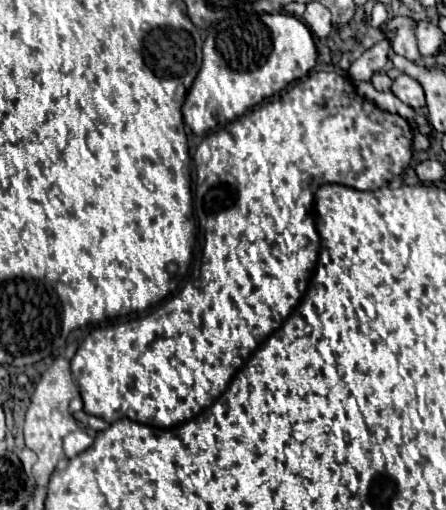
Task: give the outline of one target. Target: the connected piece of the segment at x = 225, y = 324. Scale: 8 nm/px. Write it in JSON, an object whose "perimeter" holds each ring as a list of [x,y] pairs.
{"perimeter":[[[312,72],[312,74],[308,74],[308,78],[300,80],[294,88],[290,88],[278,100],[268,100],[262,106],[254,106],[244,116],[240,116],[234,122],[228,122],[224,128],[212,132],[194,154],[194,164],[196,172],[198,172],[194,200],[196,200],[196,212],[200,218],[200,226],[204,232],[204,246],[202,246],[202,260],[200,260],[198,274],[192,274],[190,282],[186,282],[186,286],[172,298],[168,298],[168,300],[164,298],[164,300],[152,304],[152,306],[160,304],[158,308],[154,308],[154,310],[146,308],[142,312],[132,312],[128,318],[130,322],[112,323],[106,327],[95,328],[84,339],[76,356],[70,362],[72,374],[78,380],[80,396],[84,400],[84,412],[102,418],[108,424],[112,424],[120,418],[132,418],[134,422],[140,422],[140,424],[148,424],[148,426],[156,426],[156,428],[172,428],[172,426],[192,420],[204,408],[212,406],[212,402],[228,388],[232,376],[244,366],[244,358],[246,356],[250,358],[254,354],[254,350],[260,346],[262,338],[268,338],[274,330],[278,330],[282,326],[282,322],[290,316],[290,312],[300,304],[300,300],[303,298],[300,289],[307,288],[310,284],[318,263],[318,252],[320,252],[320,236],[316,232],[314,218],[310,218],[314,192],[322,184],[342,184],[342,186],[356,188],[356,190],[376,190],[376,188],[384,186],[386,182],[390,182],[394,176],[404,172],[404,168],[412,160],[412,152],[414,150],[412,150],[410,124],[404,118],[400,118],[398,114],[384,112],[378,106],[364,100],[362,96],[358,96],[354,86],[344,76],[338,76],[334,72]]]}

